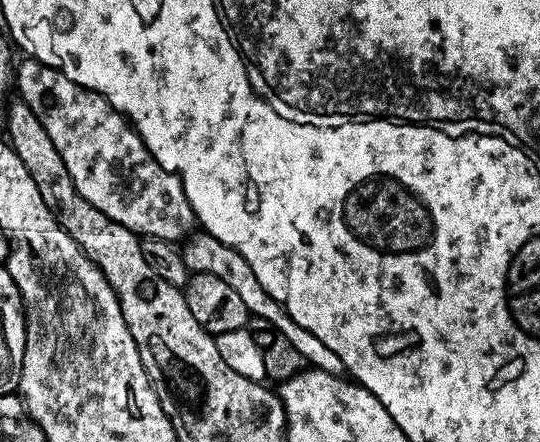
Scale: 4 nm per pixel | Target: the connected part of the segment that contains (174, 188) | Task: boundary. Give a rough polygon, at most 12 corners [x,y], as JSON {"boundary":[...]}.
{"boundary":[[33,58],[16,92],[80,194],[182,242],[178,176],[100,94]]}

